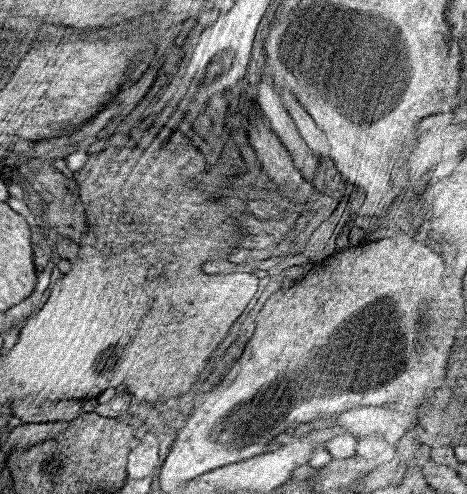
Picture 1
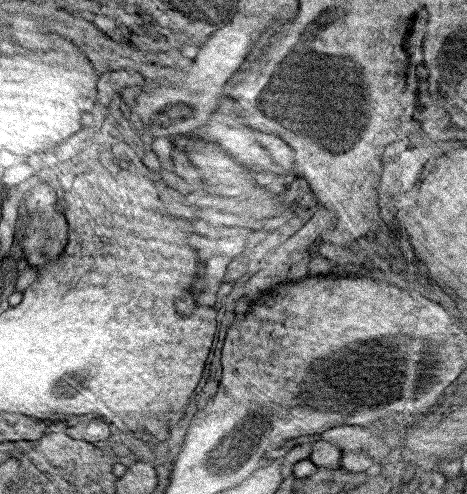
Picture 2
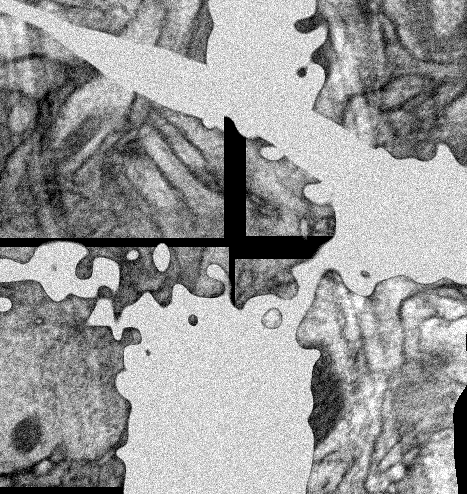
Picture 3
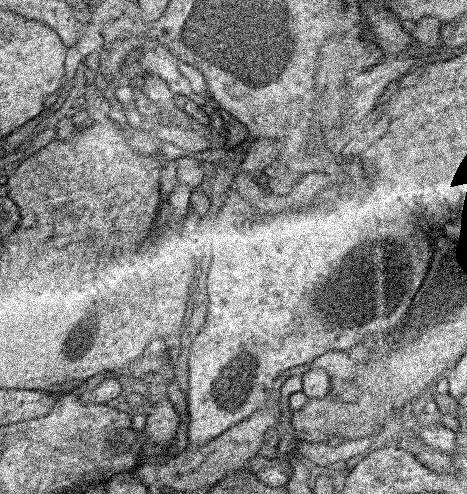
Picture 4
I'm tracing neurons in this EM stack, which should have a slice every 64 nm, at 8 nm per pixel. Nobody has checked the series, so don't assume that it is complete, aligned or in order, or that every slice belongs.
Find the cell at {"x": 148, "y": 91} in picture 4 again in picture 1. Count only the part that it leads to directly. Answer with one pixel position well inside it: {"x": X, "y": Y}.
{"x": 277, "y": 161}

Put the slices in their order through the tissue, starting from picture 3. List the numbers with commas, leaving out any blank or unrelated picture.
3, 1, 2, 4

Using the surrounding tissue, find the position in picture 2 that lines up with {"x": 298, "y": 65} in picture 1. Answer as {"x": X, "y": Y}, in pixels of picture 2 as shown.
{"x": 285, "y": 113}

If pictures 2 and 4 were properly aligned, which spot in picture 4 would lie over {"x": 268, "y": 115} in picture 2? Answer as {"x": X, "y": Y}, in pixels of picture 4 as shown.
{"x": 189, "y": 44}

